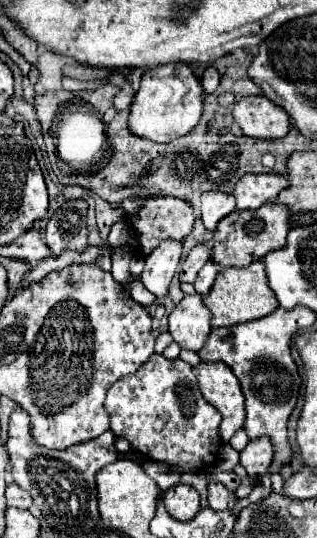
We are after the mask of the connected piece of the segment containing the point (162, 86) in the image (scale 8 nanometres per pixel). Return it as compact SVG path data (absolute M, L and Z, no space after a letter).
M167 63L149 69L141 77L141 87L131 103L129 129L145 139L157 143L169 143L181 135L187 135L203 113L203 85L187 63Z

